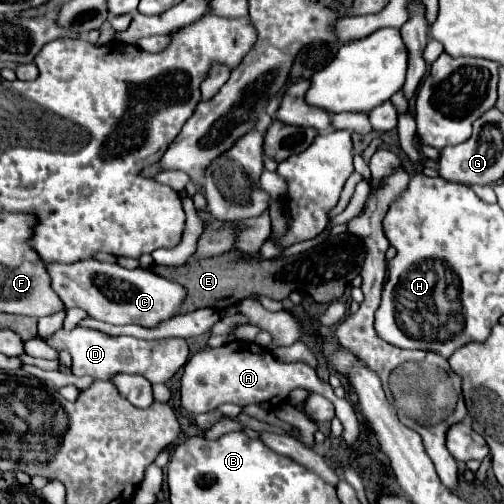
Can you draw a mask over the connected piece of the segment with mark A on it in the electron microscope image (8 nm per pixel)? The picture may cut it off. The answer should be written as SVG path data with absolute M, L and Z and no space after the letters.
M233 340L229 344L223 344L221 348L207 348L193 354L187 364L185 372L181 376L181 402L183 408L191 414L209 412L221 404L265 404L267 408L277 408L287 394L293 388L305 388L313 390L325 398L329 398L335 404L335 414L343 424L343 440L347 444L355 444L361 436L361 422L355 412L355 406L349 398L337 398L333 394L333 388L329 382L323 382L315 368L311 368L305 362L279 362L267 348L257 346L255 342L243 342Z

